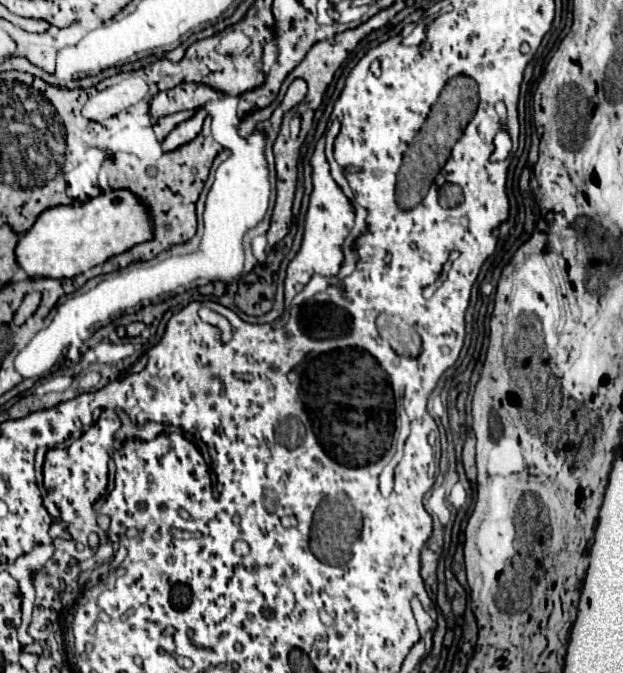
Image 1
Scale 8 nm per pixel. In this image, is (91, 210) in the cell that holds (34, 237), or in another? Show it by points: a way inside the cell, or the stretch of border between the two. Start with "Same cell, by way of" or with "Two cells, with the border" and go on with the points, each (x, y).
Same cell, by way of (75, 230)

